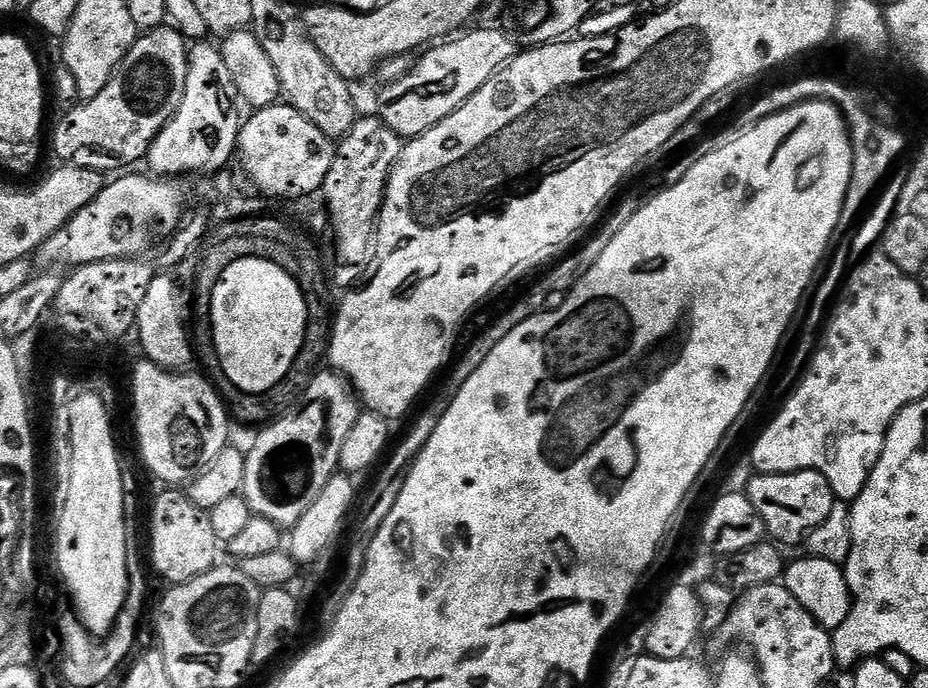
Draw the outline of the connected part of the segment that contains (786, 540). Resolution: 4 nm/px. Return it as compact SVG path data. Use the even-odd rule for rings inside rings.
M791 472L790 474L756 474L746 487L746 495L758 510L764 523L764 531L777 545L803 545L805 536L826 518L837 504L830 482L817 472Z

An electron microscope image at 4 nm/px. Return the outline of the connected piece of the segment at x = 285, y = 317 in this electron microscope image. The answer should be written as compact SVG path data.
M247 256L226 266L212 295L212 334L222 370L239 392L259 398L294 366L304 344L308 307L298 282L282 266Z

